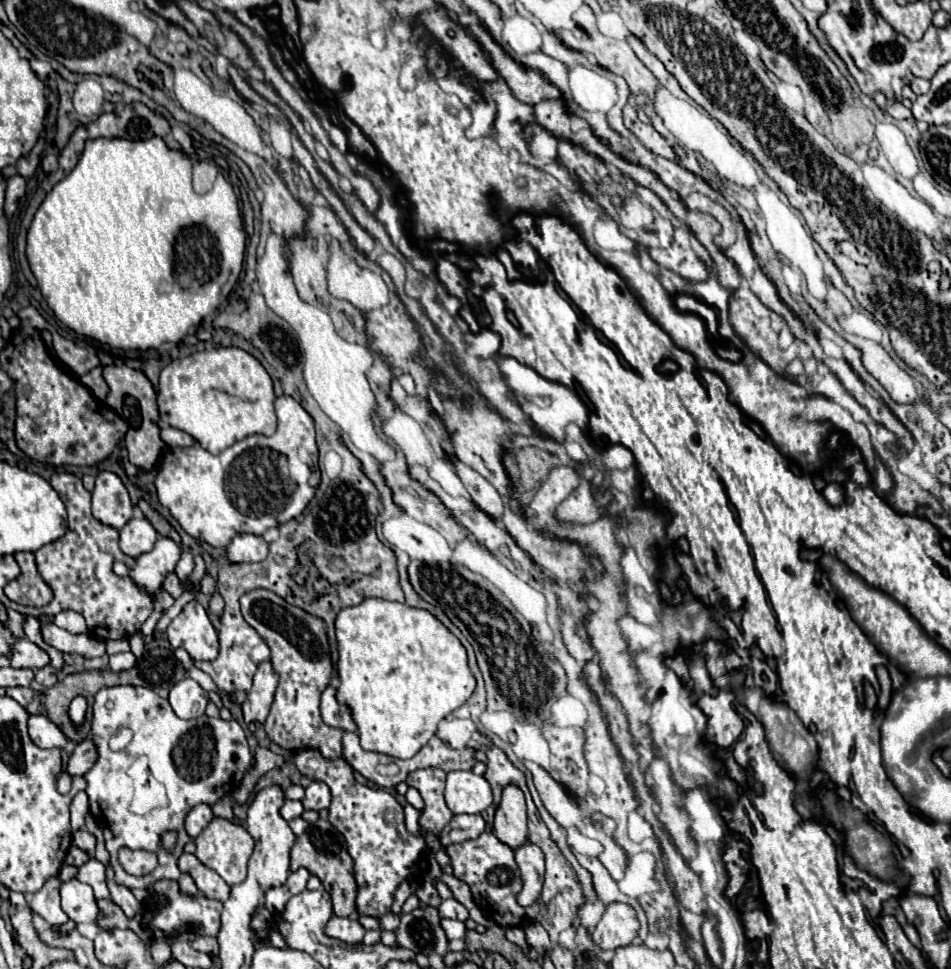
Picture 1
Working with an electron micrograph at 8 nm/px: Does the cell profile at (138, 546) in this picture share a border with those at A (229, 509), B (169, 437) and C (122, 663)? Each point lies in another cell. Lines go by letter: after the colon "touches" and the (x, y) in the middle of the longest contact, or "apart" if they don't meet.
A: apart
B: apart
C: apart

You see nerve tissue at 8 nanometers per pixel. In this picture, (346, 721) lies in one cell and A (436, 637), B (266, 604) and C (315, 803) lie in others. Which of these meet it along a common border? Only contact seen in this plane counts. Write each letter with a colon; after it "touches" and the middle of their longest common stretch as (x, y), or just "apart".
A: touches (346, 706)
B: touches (320, 712)
C: apart

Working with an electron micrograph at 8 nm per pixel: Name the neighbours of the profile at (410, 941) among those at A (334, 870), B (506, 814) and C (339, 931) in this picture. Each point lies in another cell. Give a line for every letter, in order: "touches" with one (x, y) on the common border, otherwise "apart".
A: apart
B: apart
C: apart

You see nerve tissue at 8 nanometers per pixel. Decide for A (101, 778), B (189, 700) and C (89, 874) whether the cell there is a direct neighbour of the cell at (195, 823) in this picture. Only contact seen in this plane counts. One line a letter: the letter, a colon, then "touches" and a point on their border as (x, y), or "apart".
A: touches (186, 815)
B: apart
C: apart

